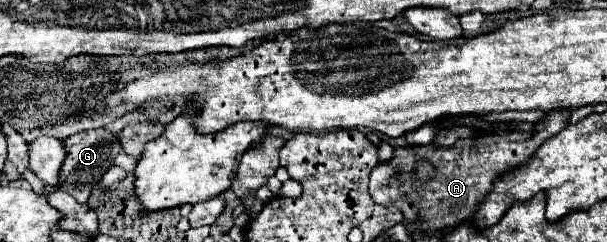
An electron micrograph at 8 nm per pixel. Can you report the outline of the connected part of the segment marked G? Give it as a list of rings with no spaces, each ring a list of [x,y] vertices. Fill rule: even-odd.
[[[97,128],[97,130],[87,130],[87,132],[79,132],[71,138],[65,140],[65,150],[67,150],[67,158],[63,162],[61,168],[61,190],[69,192],[75,200],[79,202],[87,202],[91,196],[93,186],[103,178],[103,174],[113,166],[115,156],[123,150],[119,136],[109,132],[107,128]]]

